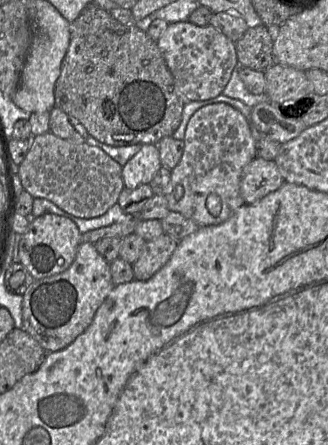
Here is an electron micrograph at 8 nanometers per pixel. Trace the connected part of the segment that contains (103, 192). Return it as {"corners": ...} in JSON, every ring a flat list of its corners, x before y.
{"corners":[[50,131,32,138,28,153,18,166,18,175,23,189,33,198,45,198,83,219,105,214,124,189,122,166,102,149,59,138]]}

